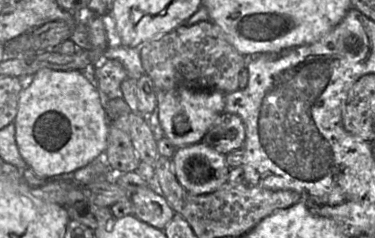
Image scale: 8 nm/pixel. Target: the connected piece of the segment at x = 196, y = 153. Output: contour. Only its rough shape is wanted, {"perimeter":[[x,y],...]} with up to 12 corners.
{"perimeter":[[203,142],[177,148],[172,164],[193,195],[228,182],[226,156]]}

